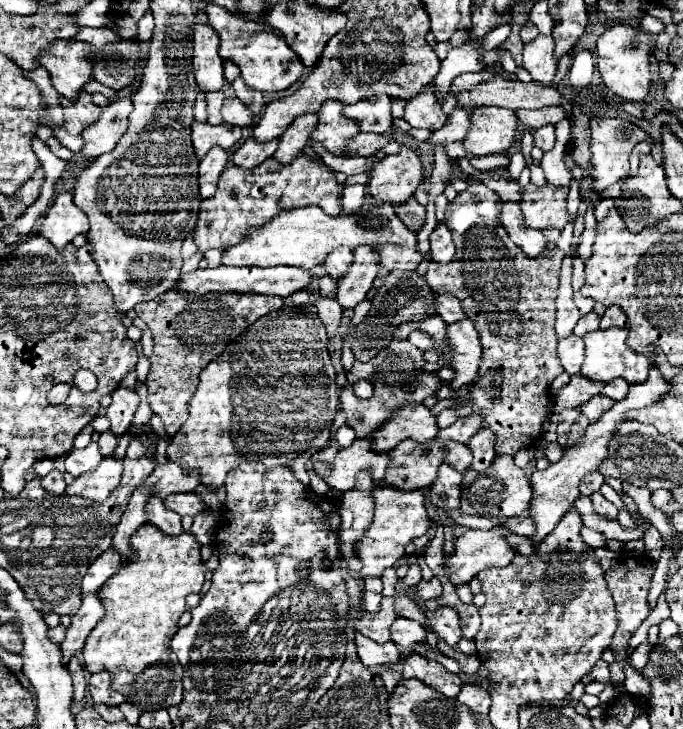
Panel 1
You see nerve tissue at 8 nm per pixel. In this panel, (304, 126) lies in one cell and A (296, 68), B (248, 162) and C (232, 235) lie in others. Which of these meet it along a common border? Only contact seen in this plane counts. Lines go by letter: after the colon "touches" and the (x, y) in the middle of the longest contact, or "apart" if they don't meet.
A: apart
B: touches (276, 148)
C: touches (287, 163)

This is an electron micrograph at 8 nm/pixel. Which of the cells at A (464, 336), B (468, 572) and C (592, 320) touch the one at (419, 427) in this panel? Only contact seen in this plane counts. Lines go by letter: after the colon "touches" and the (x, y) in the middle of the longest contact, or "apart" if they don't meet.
A: apart
B: apart
C: apart

